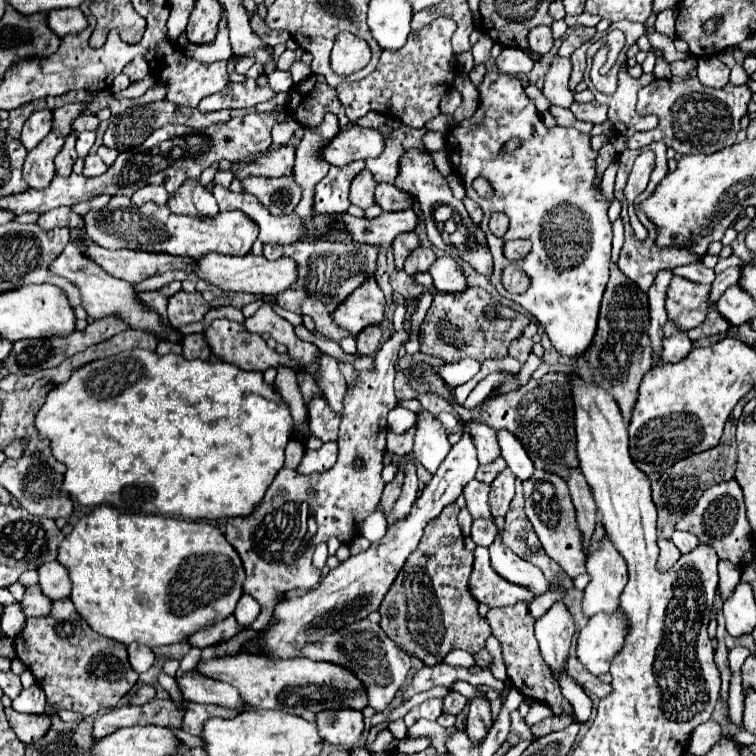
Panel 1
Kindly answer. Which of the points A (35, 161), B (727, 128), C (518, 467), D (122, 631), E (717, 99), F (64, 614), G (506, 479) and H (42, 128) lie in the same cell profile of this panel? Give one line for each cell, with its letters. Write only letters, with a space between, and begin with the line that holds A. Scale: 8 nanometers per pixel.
A
B E
C
D
F
G
H

